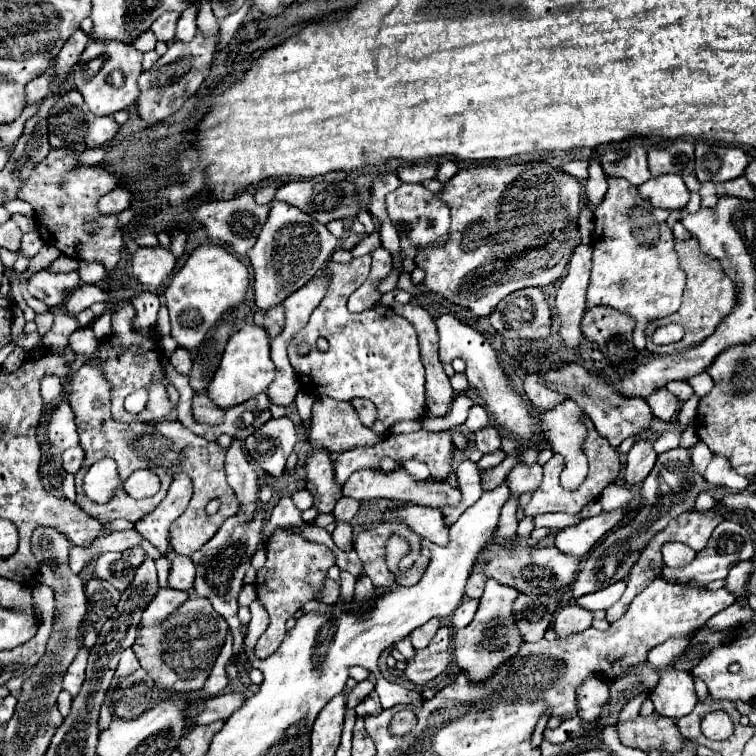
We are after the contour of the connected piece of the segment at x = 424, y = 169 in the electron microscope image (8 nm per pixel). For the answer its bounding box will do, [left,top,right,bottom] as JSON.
[398,163,436,183]

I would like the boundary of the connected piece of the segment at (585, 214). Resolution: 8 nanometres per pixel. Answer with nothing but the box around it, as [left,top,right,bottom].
[578,203,592,243]

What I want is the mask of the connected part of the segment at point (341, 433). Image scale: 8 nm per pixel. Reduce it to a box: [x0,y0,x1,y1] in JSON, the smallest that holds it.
[310,397,380,453]

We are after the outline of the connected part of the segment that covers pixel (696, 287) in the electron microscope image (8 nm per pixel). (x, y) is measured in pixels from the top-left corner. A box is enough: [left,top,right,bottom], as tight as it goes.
[646,239,738,349]

